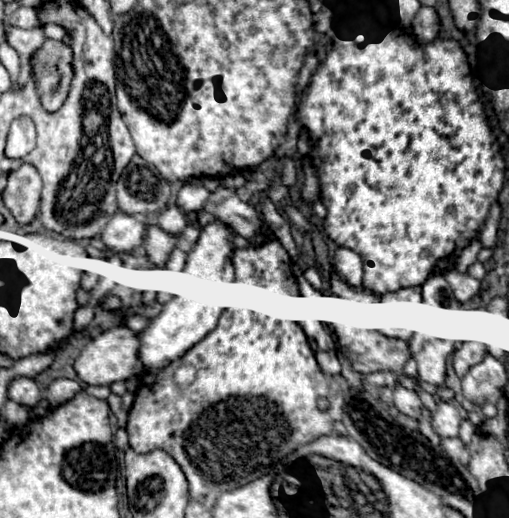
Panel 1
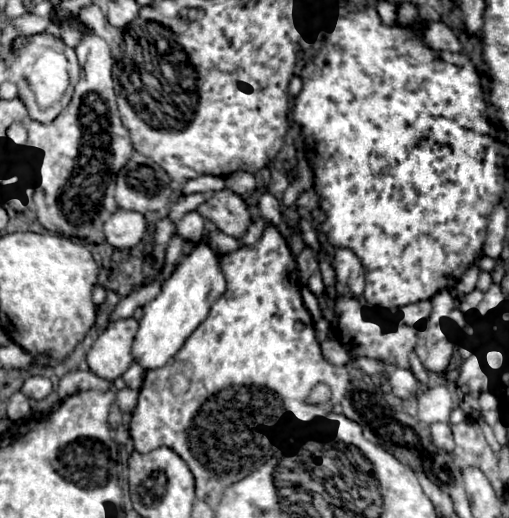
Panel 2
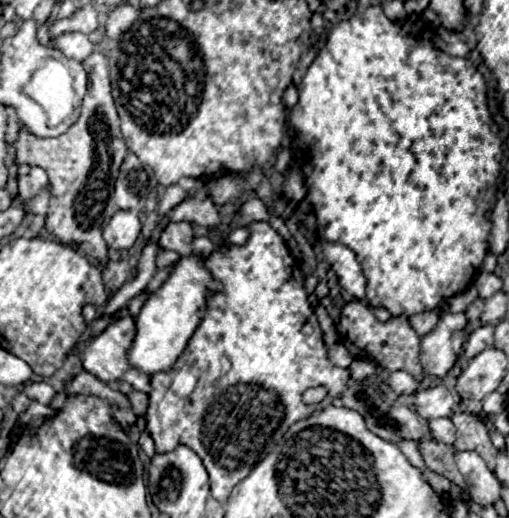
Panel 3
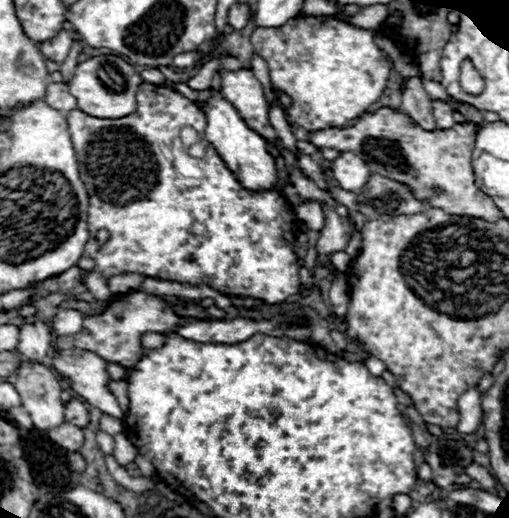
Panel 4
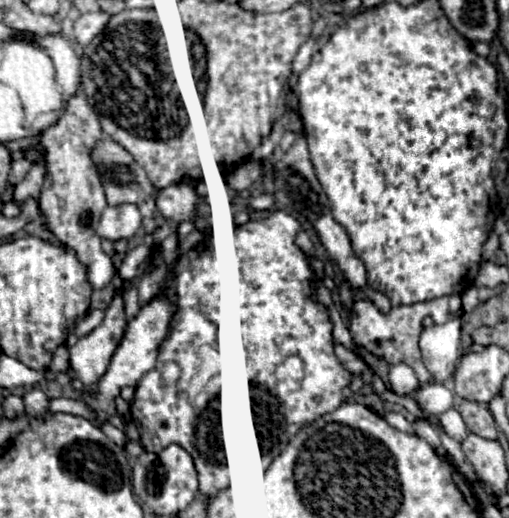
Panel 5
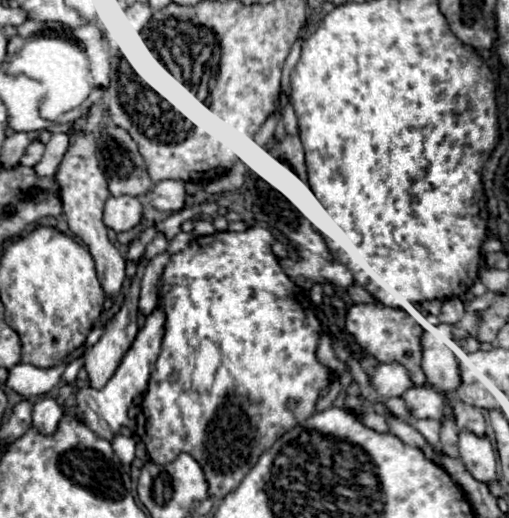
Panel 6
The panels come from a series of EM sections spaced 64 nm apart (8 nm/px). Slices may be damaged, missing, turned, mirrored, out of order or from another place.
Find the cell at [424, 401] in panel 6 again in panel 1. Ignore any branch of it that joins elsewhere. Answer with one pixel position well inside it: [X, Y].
[446, 423]

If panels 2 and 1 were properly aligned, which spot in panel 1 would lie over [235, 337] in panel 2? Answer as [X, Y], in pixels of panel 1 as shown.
[239, 347]

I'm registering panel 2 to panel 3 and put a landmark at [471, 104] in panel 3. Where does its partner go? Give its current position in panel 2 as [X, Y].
[472, 103]

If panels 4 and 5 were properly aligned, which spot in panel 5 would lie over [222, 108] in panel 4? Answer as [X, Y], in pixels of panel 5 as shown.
[120, 367]

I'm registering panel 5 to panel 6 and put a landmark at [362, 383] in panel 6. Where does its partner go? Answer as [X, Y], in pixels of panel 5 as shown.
[375, 381]

